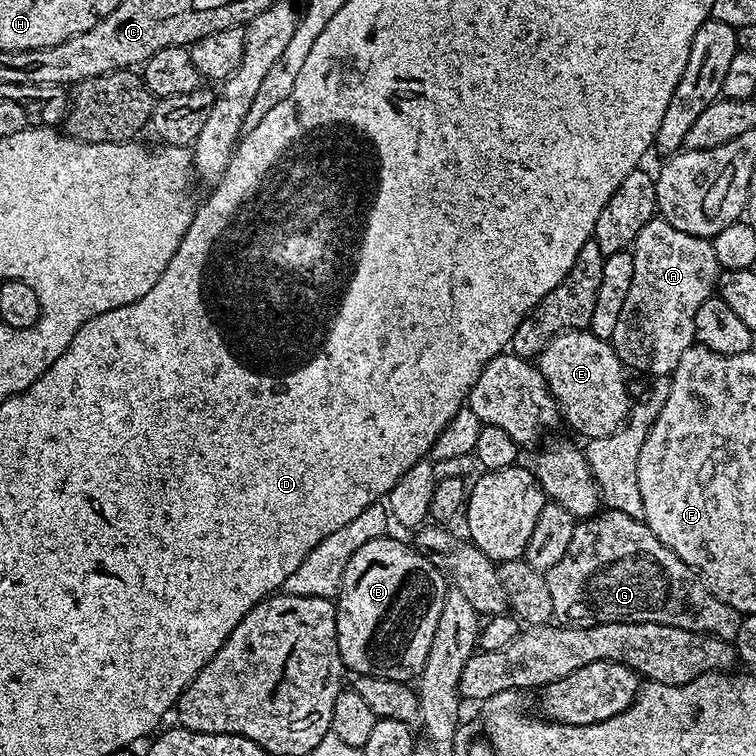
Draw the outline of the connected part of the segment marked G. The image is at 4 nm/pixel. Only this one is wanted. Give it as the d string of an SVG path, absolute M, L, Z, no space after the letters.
M665 544L662 550L656 552L638 550L608 562L598 562L578 586L580 586L580 596L572 602L572 610L582 610L582 620L575 625L578 628L589 628L606 622L658 622L666 626L678 626L682 630L691 632L709 632L712 636L732 642L736 639L742 619L741 613L735 612L730 605L723 604L707 588L699 575L688 568L686 562L682 562L682 558L678 558L678 554L674 554Z

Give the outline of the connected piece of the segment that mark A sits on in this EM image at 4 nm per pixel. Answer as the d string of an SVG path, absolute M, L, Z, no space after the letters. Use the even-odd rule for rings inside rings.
M654 218L642 226L630 251L634 258L634 279L610 343L625 369L649 372L652 378L671 376L682 354L696 339L694 314L698 314L698 306L716 292L722 269L715 246L711 239L674 230L670 222Z

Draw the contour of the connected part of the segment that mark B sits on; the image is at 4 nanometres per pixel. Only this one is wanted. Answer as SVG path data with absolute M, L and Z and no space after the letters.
M388 539L366 542L366 546L362 546L346 566L340 594L334 600L337 644L341 660L349 673L408 682L419 677L426 666L426 654L430 654L430 642L434 642L434 629L442 615L442 602L446 598L449 585L444 573L417 552L411 543L403 544L400 540Z

